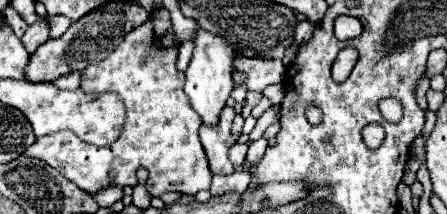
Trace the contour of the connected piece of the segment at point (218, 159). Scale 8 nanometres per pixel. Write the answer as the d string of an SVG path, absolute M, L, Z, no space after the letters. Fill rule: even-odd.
M226 105L214 127L210 125L200 127L200 141L204 145L212 173L222 173L222 175L234 173L234 165L228 159L228 147L226 147L226 139L232 129L232 119L234 119L234 109Z

